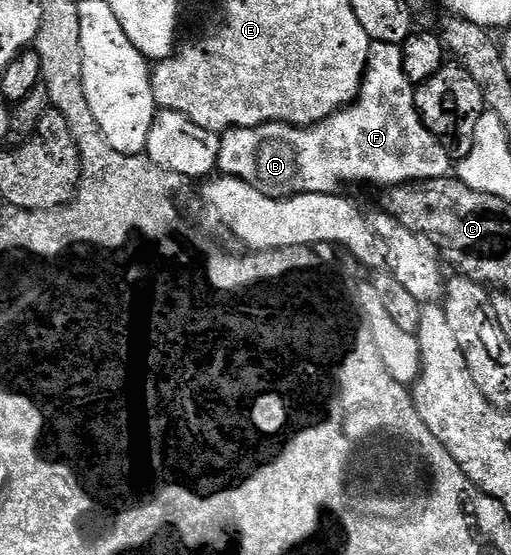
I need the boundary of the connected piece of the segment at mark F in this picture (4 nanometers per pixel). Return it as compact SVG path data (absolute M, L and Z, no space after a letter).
M376 41L371 46L359 96L350 105L316 125L271 123L271 135L277 133L281 141L299 141L303 171L297 179L303 193L338 194L346 181L398 187L448 176L453 169L451 156L423 126L415 106L415 91L416 86L405 75L402 48Z

